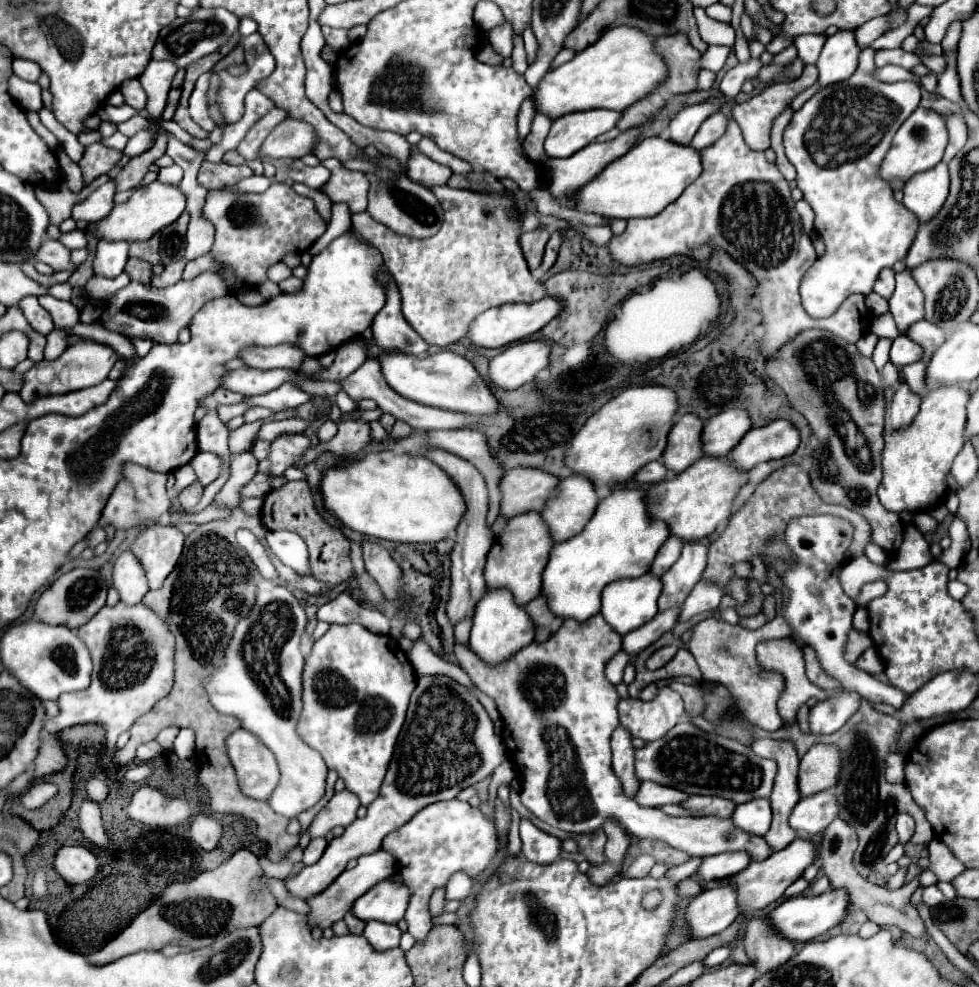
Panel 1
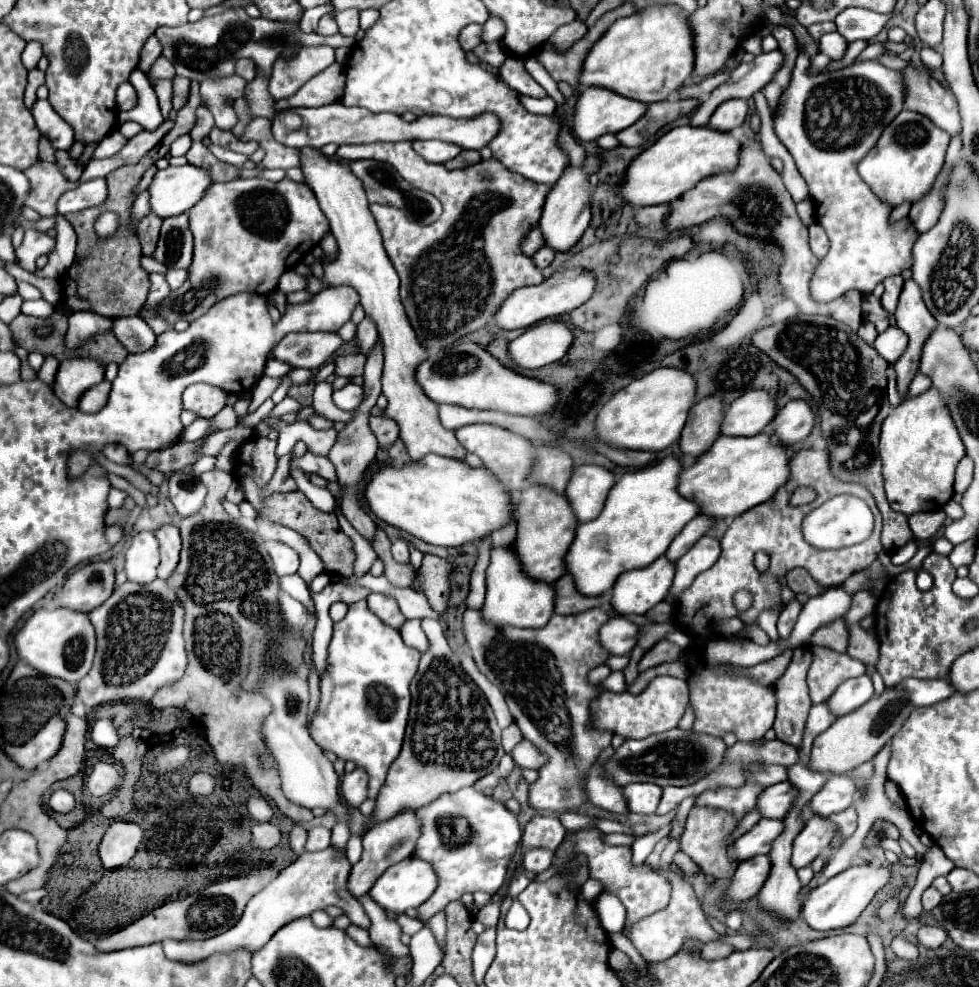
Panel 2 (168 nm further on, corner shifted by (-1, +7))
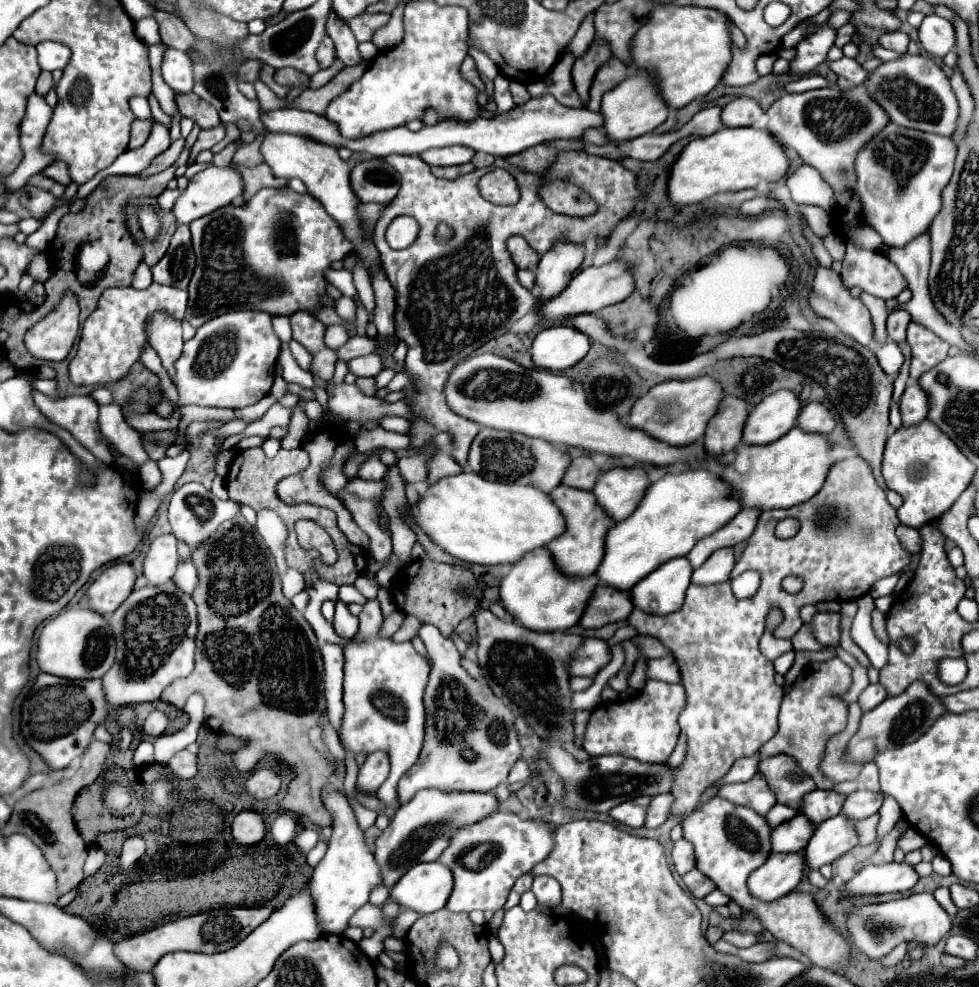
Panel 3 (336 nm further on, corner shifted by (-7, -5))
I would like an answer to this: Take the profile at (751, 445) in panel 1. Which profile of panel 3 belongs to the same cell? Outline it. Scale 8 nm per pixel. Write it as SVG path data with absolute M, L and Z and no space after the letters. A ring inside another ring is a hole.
M810 402L802 408L800 416L798 416L798 428L806 430L806 432L818 432L818 434L830 434L832 428L836 426L834 416L830 414L830 410L820 404L820 402Z

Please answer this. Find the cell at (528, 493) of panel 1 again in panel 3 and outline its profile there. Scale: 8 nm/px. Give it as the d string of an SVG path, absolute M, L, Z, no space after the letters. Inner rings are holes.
M580 454L572 460L570 468L564 474L564 484L572 486L572 488L580 488L580 490L592 490L598 476L602 474L602 468L598 466L598 462L588 456L588 454Z

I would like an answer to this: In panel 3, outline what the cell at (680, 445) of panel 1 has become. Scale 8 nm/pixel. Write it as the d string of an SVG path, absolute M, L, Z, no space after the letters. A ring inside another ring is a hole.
M724 396L718 416L714 416L704 434L704 446L710 454L730 454L742 442L742 430L750 414L748 402L736 396Z

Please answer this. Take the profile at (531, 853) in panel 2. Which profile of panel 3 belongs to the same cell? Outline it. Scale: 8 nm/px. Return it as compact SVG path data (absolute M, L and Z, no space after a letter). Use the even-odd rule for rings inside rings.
M538 876L532 882L532 892L542 908L554 908L560 904L560 884L550 876Z

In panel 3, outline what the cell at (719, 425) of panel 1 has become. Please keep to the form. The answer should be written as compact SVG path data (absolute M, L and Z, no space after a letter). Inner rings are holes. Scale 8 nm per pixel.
M780 390L766 396L748 416L742 440L746 444L770 444L796 426L800 400L794 392Z

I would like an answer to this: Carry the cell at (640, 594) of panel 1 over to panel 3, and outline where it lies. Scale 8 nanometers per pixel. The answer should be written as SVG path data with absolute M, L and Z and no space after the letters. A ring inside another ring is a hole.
M672 558L632 588L632 602L648 614L672 614L684 604L692 566L688 558Z

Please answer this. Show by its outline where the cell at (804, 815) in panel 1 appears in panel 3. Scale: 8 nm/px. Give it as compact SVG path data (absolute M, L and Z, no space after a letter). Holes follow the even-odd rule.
M856 790L848 794L842 814L846 814L852 820L862 820L872 814L876 814L882 806L884 794L882 792L870 792L870 790Z

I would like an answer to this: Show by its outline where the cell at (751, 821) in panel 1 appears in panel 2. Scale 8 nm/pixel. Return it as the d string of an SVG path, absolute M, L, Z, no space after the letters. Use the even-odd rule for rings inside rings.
M788 782L774 784L758 796L756 810L760 812L762 818L784 818L794 796L796 796L796 792Z

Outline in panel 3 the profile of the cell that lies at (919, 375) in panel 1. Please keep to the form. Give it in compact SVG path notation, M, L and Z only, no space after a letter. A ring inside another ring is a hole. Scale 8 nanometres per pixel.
M912 384L904 390L900 398L900 414L902 414L902 426L916 426L926 418L928 398L918 384Z

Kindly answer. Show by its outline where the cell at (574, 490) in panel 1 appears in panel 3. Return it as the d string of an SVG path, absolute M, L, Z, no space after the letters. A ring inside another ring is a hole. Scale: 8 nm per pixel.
M616 466L610 468L600 476L600 480L594 486L594 496L598 504L616 520L628 518L640 500L644 498L644 492L650 486L650 478L644 468L624 468Z

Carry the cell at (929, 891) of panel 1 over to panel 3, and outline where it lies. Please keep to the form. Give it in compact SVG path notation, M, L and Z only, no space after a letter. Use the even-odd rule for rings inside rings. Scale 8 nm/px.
M928 892L910 894L898 900L882 904L862 904L856 906L848 916L848 932L856 948L870 960L880 960L892 952L900 942L916 942L918 946L936 946L952 928L952 918L936 904L934 896Z

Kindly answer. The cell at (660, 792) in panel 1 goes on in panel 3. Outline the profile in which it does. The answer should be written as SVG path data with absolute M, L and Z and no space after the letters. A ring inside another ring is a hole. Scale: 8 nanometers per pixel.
M638 796L632 800L626 800L622 804L618 804L616 808L612 808L608 814L612 820L630 826L630 828L642 828L644 826L644 816L646 816L646 808L650 804L648 796Z

